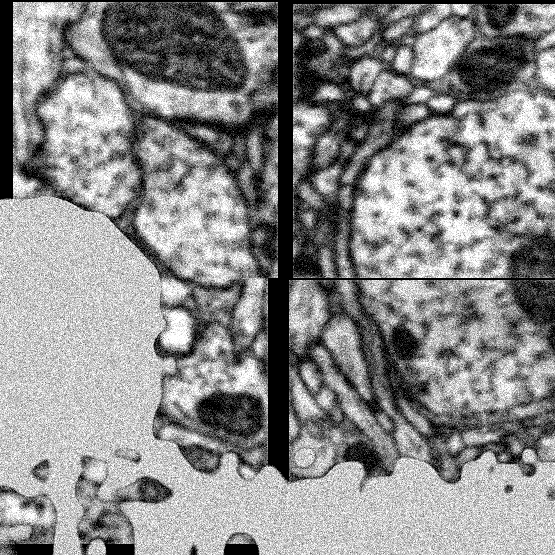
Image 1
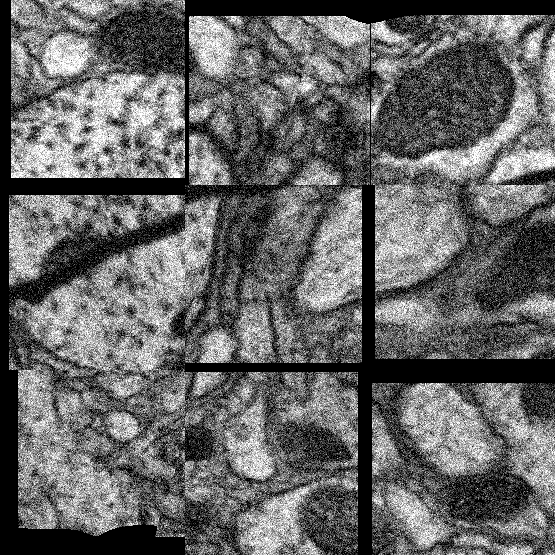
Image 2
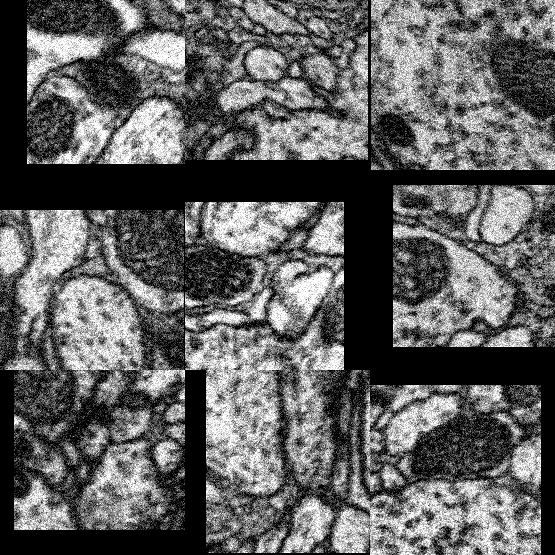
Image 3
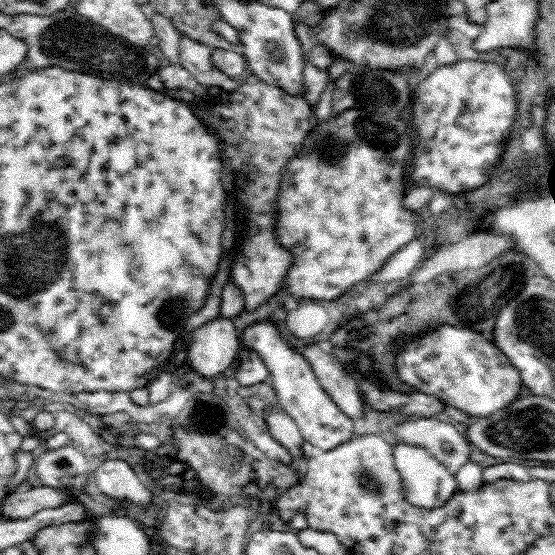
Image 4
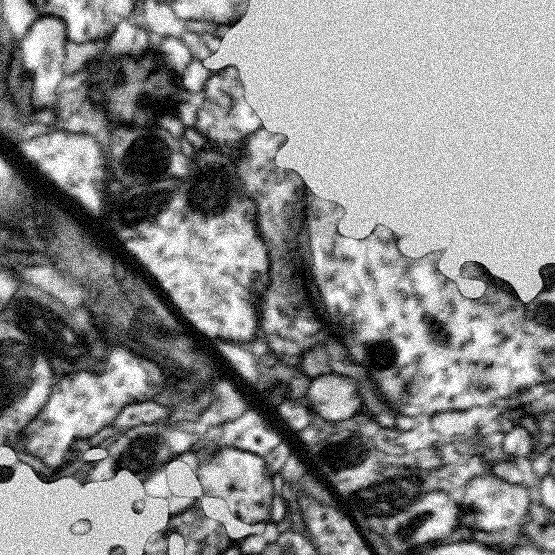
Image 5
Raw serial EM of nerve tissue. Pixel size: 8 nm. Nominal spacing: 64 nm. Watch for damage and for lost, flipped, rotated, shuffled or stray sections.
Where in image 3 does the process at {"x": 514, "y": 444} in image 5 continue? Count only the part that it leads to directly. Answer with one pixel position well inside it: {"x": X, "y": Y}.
{"x": 320, "y": 28}

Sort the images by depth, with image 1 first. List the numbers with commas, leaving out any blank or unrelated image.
1, 2, 3, 4, 5

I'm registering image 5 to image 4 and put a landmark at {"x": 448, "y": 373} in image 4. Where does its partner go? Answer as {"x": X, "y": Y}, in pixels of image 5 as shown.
{"x": 119, "y": 382}

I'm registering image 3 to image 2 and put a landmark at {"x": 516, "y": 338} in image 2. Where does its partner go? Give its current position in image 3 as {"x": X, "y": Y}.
{"x": 87, "y": 79}

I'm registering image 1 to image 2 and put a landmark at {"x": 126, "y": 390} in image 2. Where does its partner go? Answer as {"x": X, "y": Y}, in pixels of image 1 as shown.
{"x": 460, "y": 456}

